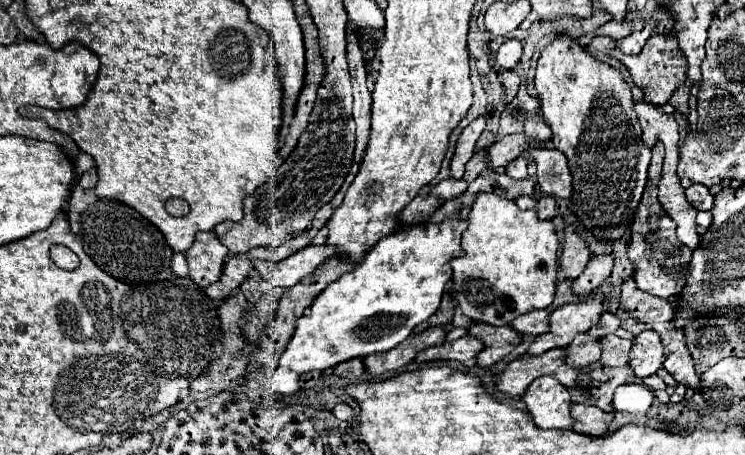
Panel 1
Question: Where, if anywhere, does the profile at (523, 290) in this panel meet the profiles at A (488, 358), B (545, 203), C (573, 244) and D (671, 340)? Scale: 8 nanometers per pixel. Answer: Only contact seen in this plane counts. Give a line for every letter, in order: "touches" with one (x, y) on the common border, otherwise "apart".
A: touches (492, 324)
B: touches (538, 215)
C: touches (559, 264)
D: apart

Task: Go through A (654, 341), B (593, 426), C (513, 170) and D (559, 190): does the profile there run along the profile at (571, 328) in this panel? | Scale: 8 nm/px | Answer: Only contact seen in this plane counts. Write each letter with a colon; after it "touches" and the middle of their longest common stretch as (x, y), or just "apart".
A: apart
B: apart
C: apart
D: apart

